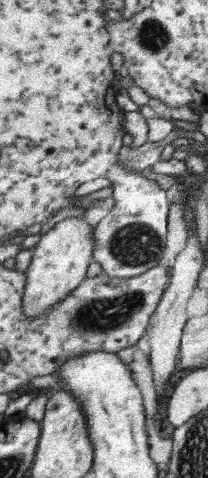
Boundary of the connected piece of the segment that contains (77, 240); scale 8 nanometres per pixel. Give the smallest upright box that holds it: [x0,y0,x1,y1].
[23,218,94,318]

